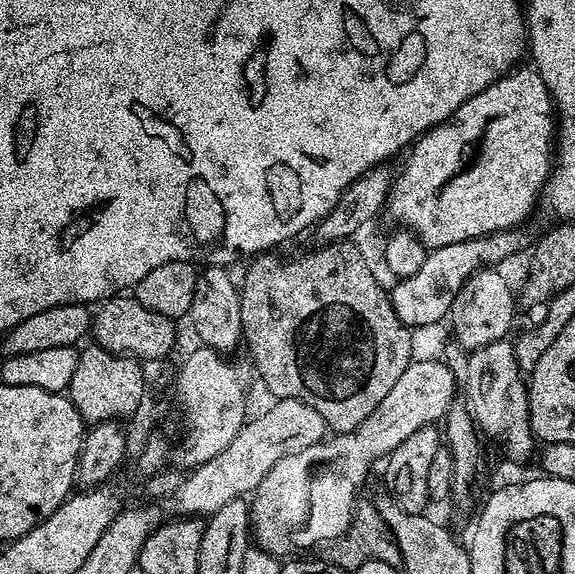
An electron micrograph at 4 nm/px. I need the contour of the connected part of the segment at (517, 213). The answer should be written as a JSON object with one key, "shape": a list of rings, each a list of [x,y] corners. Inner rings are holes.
{"shape":[[[517,68],[501,77],[490,87],[486,87],[478,95],[466,99],[466,103],[462,103],[462,107],[458,107],[458,111],[451,119],[442,125],[437,125],[435,129],[429,129],[423,137],[411,146],[404,170],[401,173],[399,170],[398,176],[393,180],[392,192],[388,194],[386,202],[386,213],[389,213],[400,224],[397,226],[412,232],[423,243],[425,249],[429,251],[441,249],[450,243],[462,243],[466,239],[485,237],[491,233],[501,233],[504,229],[517,228],[521,223],[524,223],[520,221],[526,220],[531,215],[536,201],[538,205],[538,198],[541,196],[550,172],[550,154],[554,149],[554,106],[552,97],[548,94],[546,83],[542,83],[539,73],[536,72],[535,68],[527,68]]]}

